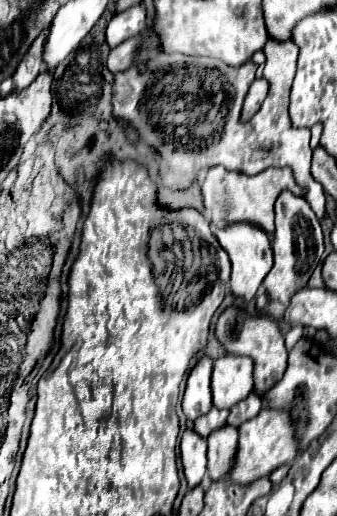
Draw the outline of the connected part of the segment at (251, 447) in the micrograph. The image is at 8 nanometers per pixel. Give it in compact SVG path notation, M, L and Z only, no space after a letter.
M263 408L255 418L243 422L243 426L239 428L237 454L227 478L233 478L233 482L253 482L253 478L263 478L271 474L275 468L291 462L295 458L295 450L297 442L293 436L289 416L283 410Z

